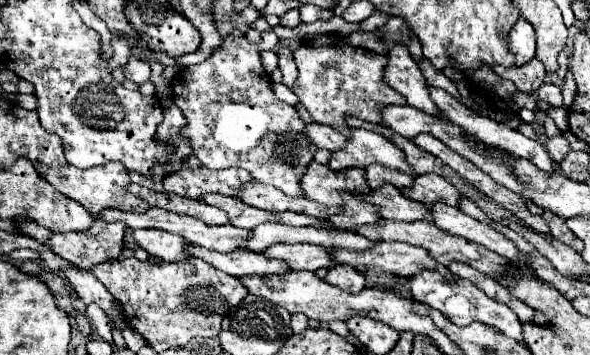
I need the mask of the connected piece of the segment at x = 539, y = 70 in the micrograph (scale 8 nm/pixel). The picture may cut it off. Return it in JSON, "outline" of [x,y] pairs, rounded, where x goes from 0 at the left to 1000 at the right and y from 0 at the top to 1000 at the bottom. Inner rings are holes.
{"outline":[[[902,163],[888,186],[864,186],[864,192],[837,186],[834,197],[851,220],[868,225],[885,259],[905,259],[922,231],[922,214],[925,214],[922,186],[908,163]]]}

